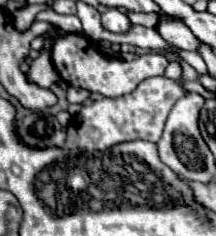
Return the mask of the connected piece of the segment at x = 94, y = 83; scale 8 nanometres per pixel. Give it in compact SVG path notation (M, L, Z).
M69 33L69 35L61 35L53 41L51 47L51 59L53 65L59 73L59 77L73 87L81 87L87 89L91 93L101 93L105 97L119 97L129 93L131 89L135 89L145 77L153 77L153 75L163 75L169 59L165 55L141 55L135 61L123 61L123 59L107 59L97 43L89 37L83 37L79 33Z

